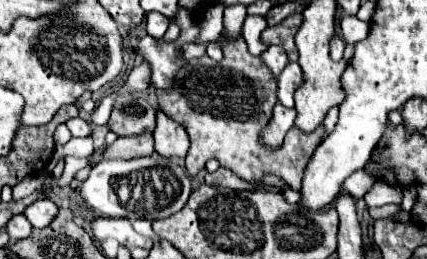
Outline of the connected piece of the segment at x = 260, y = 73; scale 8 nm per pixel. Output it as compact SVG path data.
M243 39L227 43L223 47L223 59L213 61L207 55L201 59L191 59L177 73L177 81L171 91L157 91L161 111L171 119L185 125L191 149L185 157L185 167L191 177L195 177L209 159L217 159L223 167L233 171L246 182L259 183L267 175L277 175L287 181L287 177L299 177L299 189L303 169L317 145L325 135L325 125L317 131L305 133L291 127L285 135L285 143L277 149L259 143L259 131L269 125L273 115L273 93L277 91L277 81L265 69L259 57L247 51Z

